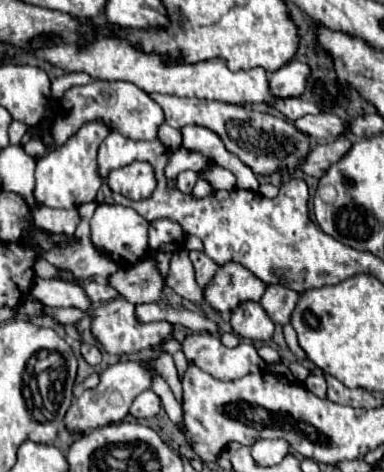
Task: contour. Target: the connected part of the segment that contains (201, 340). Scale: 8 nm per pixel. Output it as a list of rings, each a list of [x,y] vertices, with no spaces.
[[[214,334],[188,336],[184,340],[184,354],[188,362],[218,380],[236,380],[248,372],[260,372],[266,368],[266,362],[258,356],[252,344],[242,342],[236,348],[226,348],[220,336]]]

